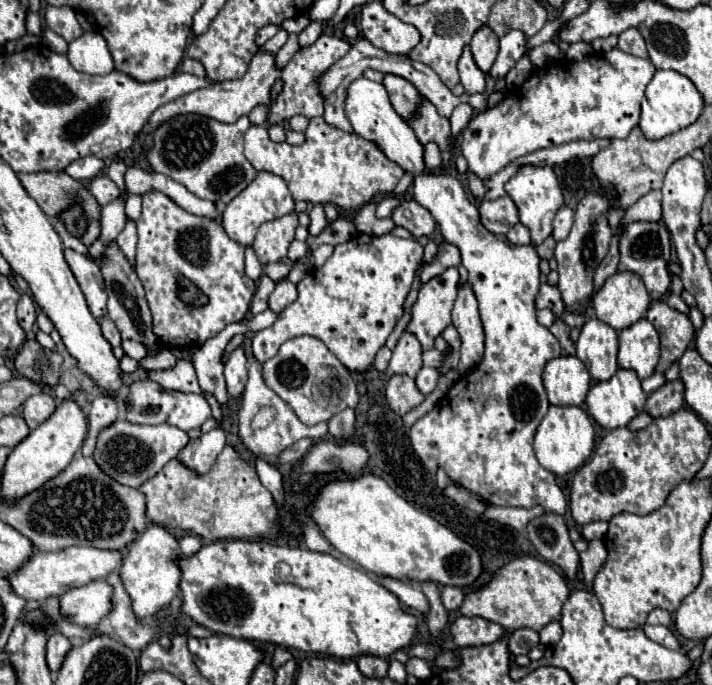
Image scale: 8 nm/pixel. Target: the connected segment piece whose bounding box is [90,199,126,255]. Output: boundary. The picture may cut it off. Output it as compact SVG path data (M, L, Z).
M116 199L112 203L108 203L106 207L102 207L100 211L100 235L98 239L92 243L90 253L92 255L100 255L104 251L104 247L114 241L118 237L118 233L124 229L126 223L126 213L124 213L124 201Z

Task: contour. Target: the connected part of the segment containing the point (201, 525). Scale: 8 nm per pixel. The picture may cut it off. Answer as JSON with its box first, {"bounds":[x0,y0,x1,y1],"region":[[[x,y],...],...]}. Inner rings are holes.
{"bounds":[138,447,278,541],"region":[[[224,447],[212,469],[198,477],[188,467],[172,459],[158,475],[138,487],[148,501],[148,519],[156,525],[186,529],[204,541],[252,539],[278,533],[278,515],[270,491],[260,483],[256,471],[242,461],[232,447]]]}

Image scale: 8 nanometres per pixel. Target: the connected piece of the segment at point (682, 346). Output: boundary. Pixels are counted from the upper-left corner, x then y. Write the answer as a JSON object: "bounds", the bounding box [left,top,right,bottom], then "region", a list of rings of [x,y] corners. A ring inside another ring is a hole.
{"bounds":[646,301,694,373],"region":[[[662,301],[648,307],[646,319],[660,335],[661,355],[656,371],[664,373],[690,347],[690,341],[694,339],[694,325],[684,313],[668,307]]]}

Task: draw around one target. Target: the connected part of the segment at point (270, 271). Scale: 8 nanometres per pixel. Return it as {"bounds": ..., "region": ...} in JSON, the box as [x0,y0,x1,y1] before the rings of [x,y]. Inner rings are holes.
{"bounds":[264,261,290,283],"region":[[[278,261],[278,263],[268,263],[264,265],[264,273],[274,281],[274,283],[280,283],[288,277],[290,273],[290,265],[284,263],[284,261]]]}

